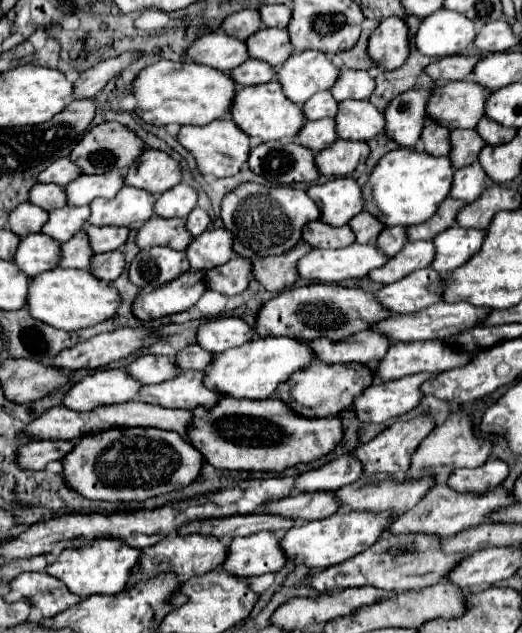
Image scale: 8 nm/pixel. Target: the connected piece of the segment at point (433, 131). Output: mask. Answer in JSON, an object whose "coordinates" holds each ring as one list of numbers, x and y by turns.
{"coordinates":[[427,122,423,132,421,132,421,142,425,144,425,152,431,156,447,156,449,154,449,128,437,124,437,122]]}

